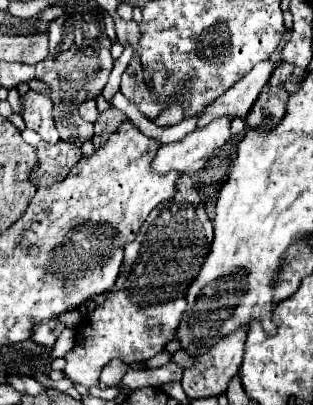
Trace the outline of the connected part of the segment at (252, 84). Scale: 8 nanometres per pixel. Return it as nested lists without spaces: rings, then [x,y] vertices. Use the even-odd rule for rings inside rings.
[[[263,60],[253,66],[251,72],[247,72],[241,80],[237,80],[229,90],[225,90],[203,114],[197,126],[209,124],[209,120],[215,120],[217,116],[233,116],[233,118],[245,118],[251,110],[253,102],[257,100],[263,86],[269,82],[269,76],[275,68],[275,62]]]

